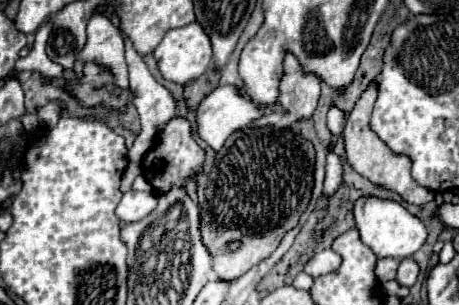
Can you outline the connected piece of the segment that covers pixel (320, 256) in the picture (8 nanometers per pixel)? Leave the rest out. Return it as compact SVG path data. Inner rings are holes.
M324 249L324 251L314 253L308 259L308 263L304 265L304 273L308 273L310 277L320 277L320 275L326 275L326 273L338 269L340 263L342 263L342 259L332 249Z

